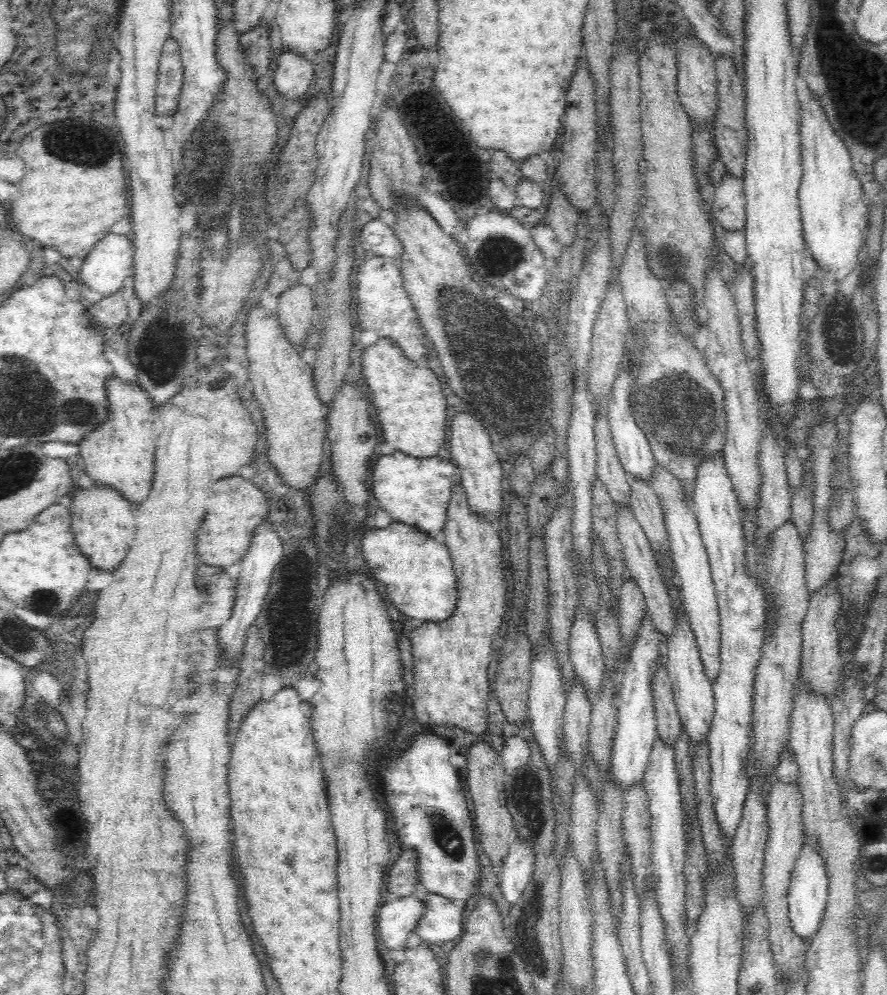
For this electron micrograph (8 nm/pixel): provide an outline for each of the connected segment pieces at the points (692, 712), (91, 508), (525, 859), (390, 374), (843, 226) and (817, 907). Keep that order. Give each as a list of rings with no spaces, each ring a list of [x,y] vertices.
[[[669,548],[668,551],[660,555],[658,553],[654,554],[655,562],[657,562],[657,570],[659,570],[661,578],[663,578],[663,584],[667,588],[668,597],[671,598],[675,617],[674,629],[666,636],[668,658],[664,665],[671,681],[681,726],[687,732],[692,748],[691,752],[694,752],[694,746],[698,742],[702,742],[702,738],[707,738],[708,730],[710,730],[710,724],[714,714],[713,682],[706,677],[698,643],[696,642],[696,635],[692,627],[690,627],[686,605],[684,605],[684,597],[681,596],[682,583],[680,583],[680,578],[678,578],[678,573],[676,573],[676,565],[674,565],[672,552]]]
[[[93,482],[86,488],[76,487],[71,491],[71,530],[76,544],[90,565],[104,571],[114,571],[129,554],[135,536],[135,506],[128,502],[115,488]]]
[[[512,839],[506,858],[497,869],[500,879],[500,891],[508,906],[514,906],[522,896],[528,878],[534,868],[534,849],[532,843]]]
[[[379,337],[377,342],[364,349],[360,356],[360,366],[364,395],[372,407],[372,419],[380,432],[380,444],[374,454],[392,454],[394,450],[409,454],[414,458],[437,456],[442,446],[447,446],[446,400],[441,382],[425,363],[410,360],[389,338]]]
[[[811,93],[808,101],[799,104],[799,115],[802,176],[798,197],[804,240],[821,272],[833,273],[840,282],[858,264],[869,208],[848,149],[826,119],[820,97]]]
[[[802,834],[802,846],[798,858],[794,860],[794,868],[790,870],[790,882],[787,890],[787,907],[792,930],[803,940],[810,941],[820,928],[826,899],[829,893],[828,871],[825,860],[820,854],[819,840]]]

